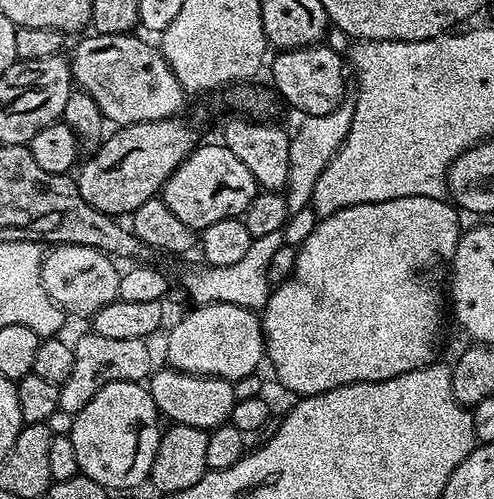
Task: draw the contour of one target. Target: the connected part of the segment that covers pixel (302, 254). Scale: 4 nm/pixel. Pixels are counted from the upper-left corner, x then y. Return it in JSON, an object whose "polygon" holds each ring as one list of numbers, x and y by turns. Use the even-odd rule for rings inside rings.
{"polygon":[[415,196,414,198,394,198,390,202,377,204,346,206,334,214,317,219,312,233,301,242,300,248,295,249,296,260,292,263,290,278,273,287,260,316,260,326,264,329,266,360,269,365,272,363,281,386,297,392,295,395,303,398,322,394,326,390,334,390,338,386,347,384,382,382,386,378,398,378,398,374,406,374,410,370,425,368,433,363,437,359,436,343,440,340,444,312,446,316,446,296,442,291,442,285,446,280,446,269,454,258,454,250,462,235,459,215,461,216,461,213,447,199]]}

